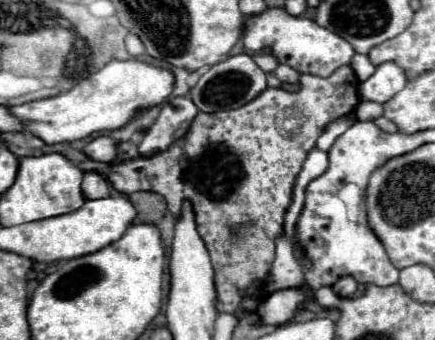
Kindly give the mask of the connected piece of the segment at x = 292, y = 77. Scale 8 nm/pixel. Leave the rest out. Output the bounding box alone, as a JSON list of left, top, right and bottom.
[274,64,300,84]

